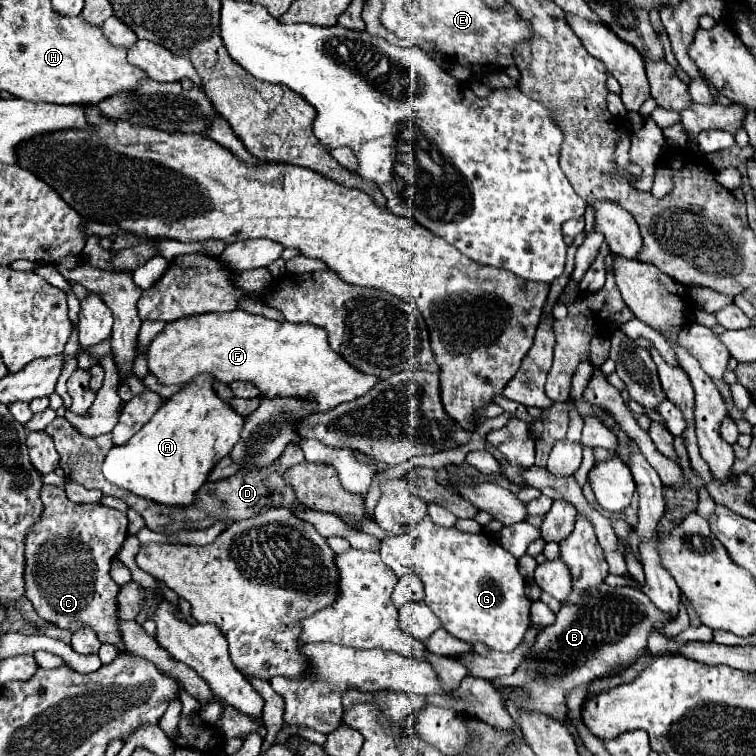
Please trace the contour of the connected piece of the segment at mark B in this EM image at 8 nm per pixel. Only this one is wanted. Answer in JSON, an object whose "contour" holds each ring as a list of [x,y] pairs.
{"contour":[[[601,584],[593,590],[587,590],[581,596],[581,602],[575,606],[561,606],[557,612],[555,624],[547,626],[539,636],[533,646],[533,650],[525,656],[521,666],[505,678],[495,678],[493,686],[521,686],[529,692],[531,700],[525,702],[531,710],[537,710],[541,714],[549,714],[555,720],[565,720],[567,718],[567,708],[565,708],[565,694],[573,690],[575,686],[589,684],[595,678],[607,676],[613,668],[617,668],[619,662],[629,662],[639,654],[639,650],[647,648],[647,636],[653,626],[665,626],[669,624],[669,618],[661,614],[653,602],[637,588],[631,586],[621,586],[621,588],[611,588],[607,584]]]}

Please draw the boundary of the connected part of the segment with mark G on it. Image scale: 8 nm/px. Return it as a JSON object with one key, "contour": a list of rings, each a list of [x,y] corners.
{"contour":[[[425,518],[421,526],[415,526],[411,532],[401,536],[391,536],[381,542],[383,562],[401,578],[415,572],[421,576],[425,586],[425,604],[441,620],[443,630],[453,638],[467,644],[483,642],[489,650],[511,652],[521,642],[525,630],[531,624],[529,598],[523,592],[523,576],[517,570],[517,558],[501,548],[493,538],[485,534],[465,534],[455,528],[441,528]]]}

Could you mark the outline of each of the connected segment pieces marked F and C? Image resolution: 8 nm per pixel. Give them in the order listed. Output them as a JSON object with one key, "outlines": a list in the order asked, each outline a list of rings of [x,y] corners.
{"outlines":[[[[243,310],[223,312],[223,314],[199,314],[181,318],[177,322],[169,322],[165,330],[153,340],[153,344],[147,350],[147,362],[149,372],[157,376],[161,384],[187,384],[199,374],[213,374],[219,382],[231,384],[235,380],[251,382],[259,388],[259,394],[263,398],[303,398],[315,402],[315,412],[327,412],[343,402],[351,402],[363,394],[367,394],[377,382],[377,376],[361,374],[357,368],[353,368],[341,354],[335,354],[329,348],[327,332],[313,324],[293,324],[293,322],[277,322],[263,316],[253,316]]],[[[43,486],[39,494],[43,512],[25,536],[25,596],[43,620],[69,632],[91,628],[103,644],[111,644],[119,652],[127,652],[119,634],[117,614],[117,594],[121,588],[109,576],[111,560],[117,556],[127,536],[127,514],[101,504],[75,504],[67,498],[61,486]]]]}

